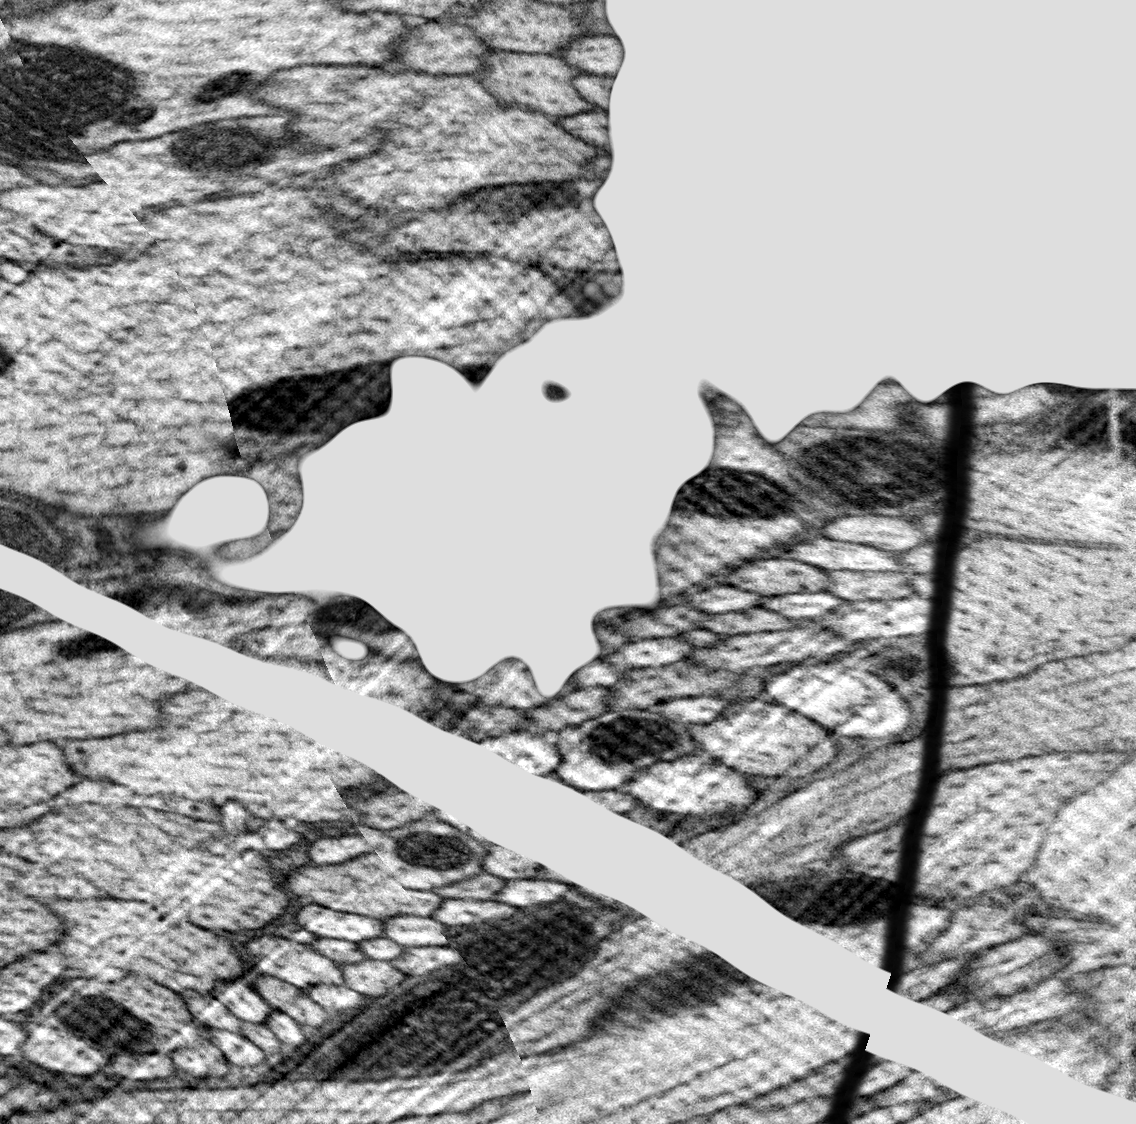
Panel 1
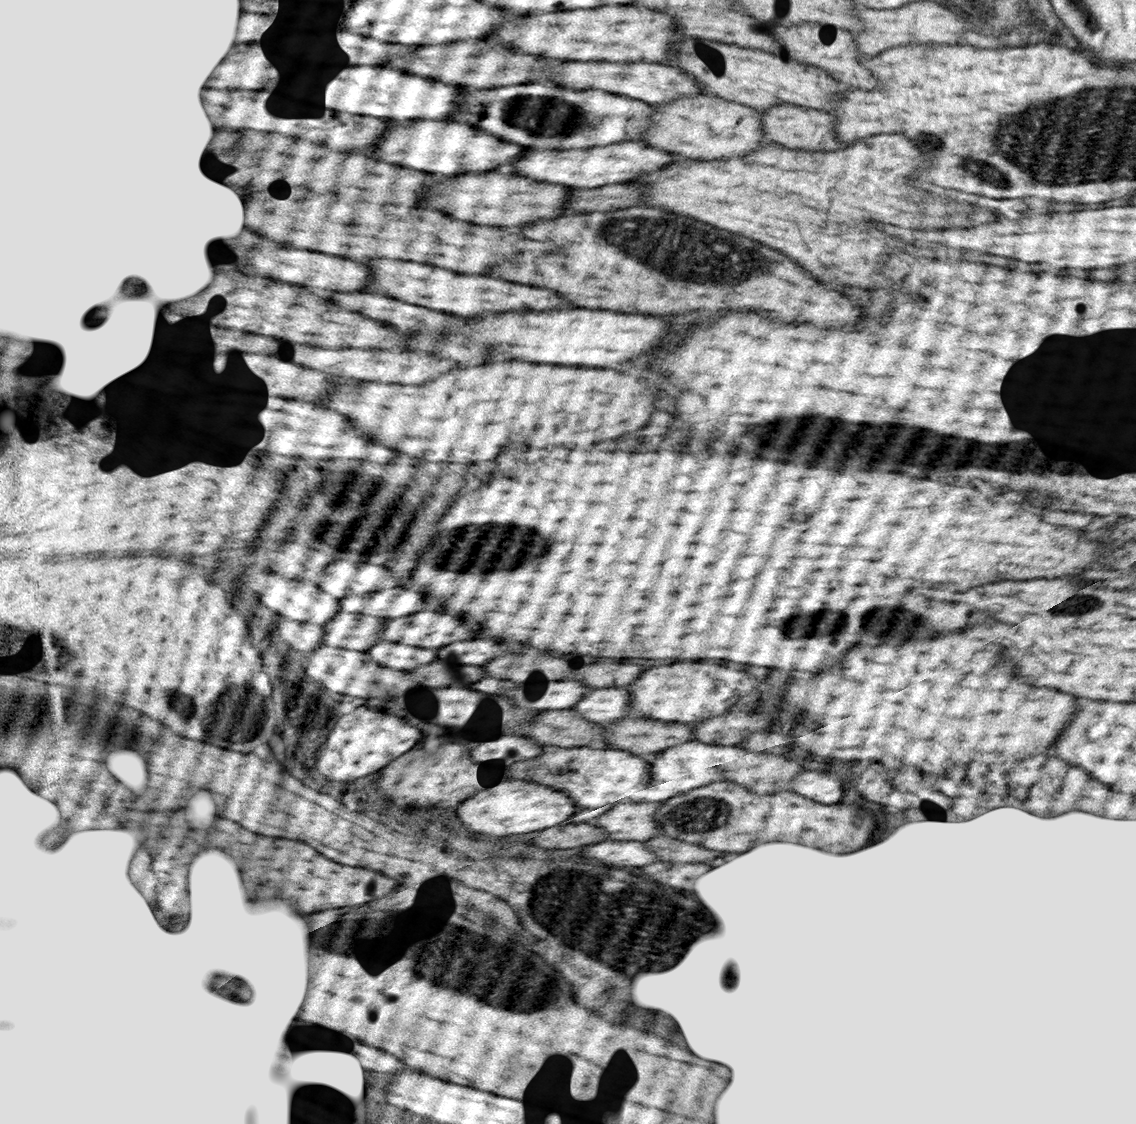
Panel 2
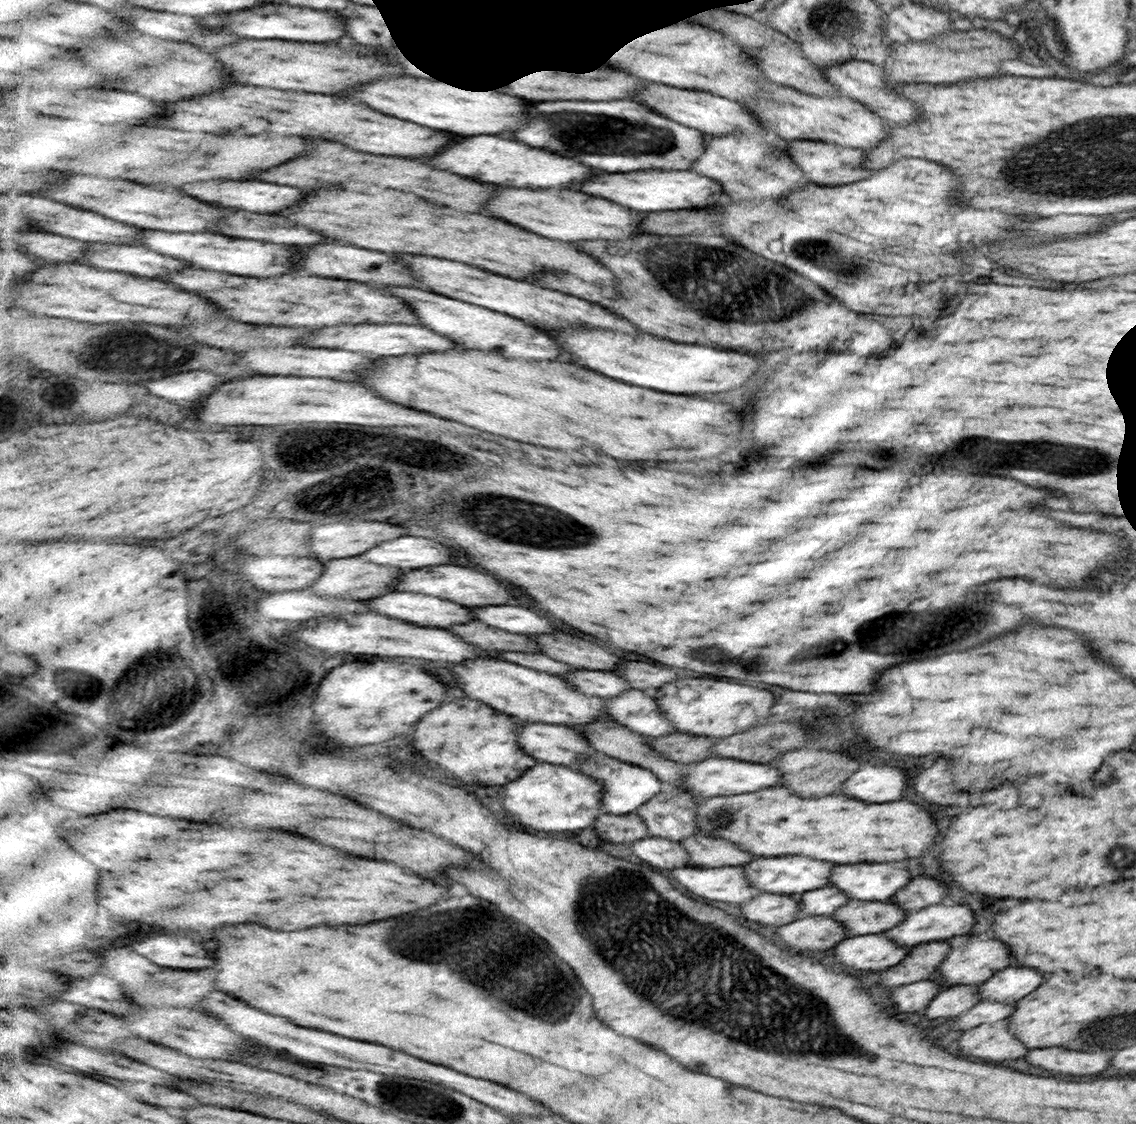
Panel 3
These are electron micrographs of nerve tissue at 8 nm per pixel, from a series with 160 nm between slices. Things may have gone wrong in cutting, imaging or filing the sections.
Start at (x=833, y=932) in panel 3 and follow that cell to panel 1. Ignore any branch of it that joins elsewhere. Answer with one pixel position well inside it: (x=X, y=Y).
(x=371, y=977)

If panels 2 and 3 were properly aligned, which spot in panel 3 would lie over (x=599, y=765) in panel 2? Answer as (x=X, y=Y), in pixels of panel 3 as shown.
(x=600, y=767)

